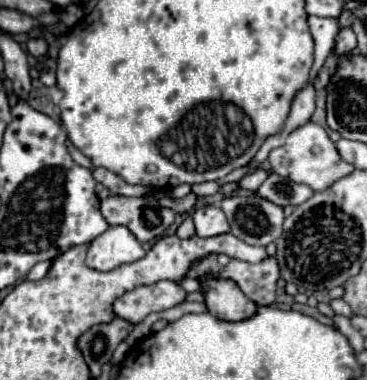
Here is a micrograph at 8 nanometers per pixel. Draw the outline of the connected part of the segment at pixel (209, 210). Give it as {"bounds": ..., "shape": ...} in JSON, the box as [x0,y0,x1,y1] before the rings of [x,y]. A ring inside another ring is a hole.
{"bounds":[193,205,229,239],"shape":[[[207,205],[203,209],[195,209],[193,221],[195,221],[195,227],[197,227],[197,235],[203,237],[203,239],[229,233],[227,217],[223,215],[223,211],[219,207]]]}

